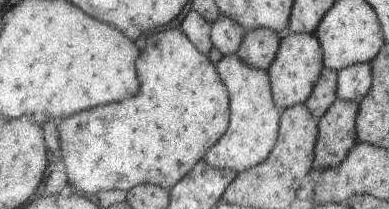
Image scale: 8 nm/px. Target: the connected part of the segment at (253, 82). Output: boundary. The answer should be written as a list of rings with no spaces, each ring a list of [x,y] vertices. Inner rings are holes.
[[[238,54],[223,56],[218,71],[231,95],[231,122],[223,138],[206,154],[205,160],[215,168],[242,173],[265,162],[276,147],[284,113],[273,96],[269,71],[247,64]]]

